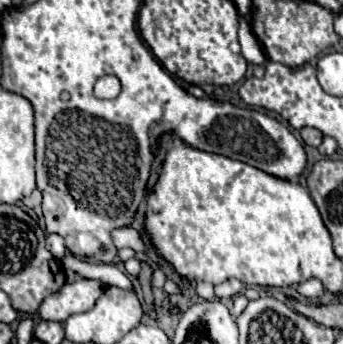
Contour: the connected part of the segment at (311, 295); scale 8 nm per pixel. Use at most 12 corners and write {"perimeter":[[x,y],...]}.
{"perimeter":[[317,278],[305,280],[297,292],[309,300],[319,300],[325,294]]}

